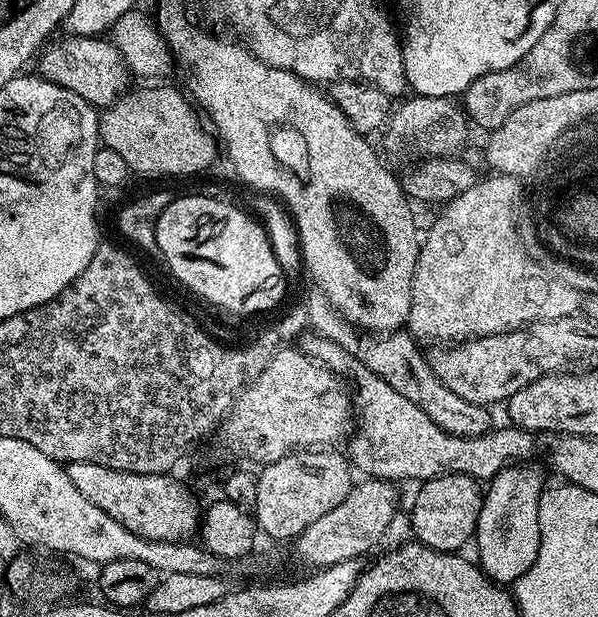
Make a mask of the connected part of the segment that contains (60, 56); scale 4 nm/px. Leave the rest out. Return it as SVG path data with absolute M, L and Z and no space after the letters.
M65 35L65 40L53 39L39 53L39 75L82 98L86 103L103 110L129 91L130 73L113 45L100 36Z

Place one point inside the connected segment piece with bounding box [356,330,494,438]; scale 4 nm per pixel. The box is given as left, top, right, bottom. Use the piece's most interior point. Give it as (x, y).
(395, 357)

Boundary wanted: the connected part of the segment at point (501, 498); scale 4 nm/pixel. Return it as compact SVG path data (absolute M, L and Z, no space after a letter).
M528 462L513 463L511 466L503 468L495 478L487 481L486 491L483 493L482 510L478 514L476 523L474 545L476 544L476 552L480 555L478 563L484 571L484 575L493 584L501 586L515 585L522 578L522 574L526 574L526 570L530 570L530 566L534 566L534 558L538 558L538 546L540 545L538 502L540 495L544 493L546 481L538 469L531 468L530 465L524 463Z

